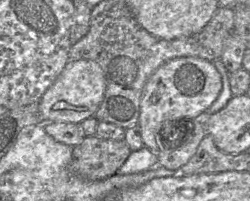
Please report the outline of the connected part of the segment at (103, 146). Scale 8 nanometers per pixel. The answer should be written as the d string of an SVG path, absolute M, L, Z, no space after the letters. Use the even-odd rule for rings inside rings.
M86 136L72 148L68 171L86 181L101 181L116 174L130 153L124 140Z

